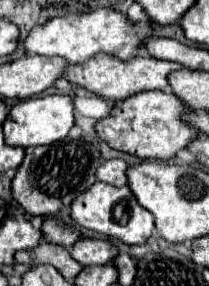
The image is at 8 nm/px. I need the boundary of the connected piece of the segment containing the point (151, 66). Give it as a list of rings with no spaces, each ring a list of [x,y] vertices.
[[[95,54],[85,64],[69,66],[69,70],[65,72],[63,78],[67,78],[69,82],[75,82],[107,100],[125,100],[125,98],[129,98],[129,94],[137,94],[137,92],[145,92],[145,90],[161,90],[161,92],[169,90],[169,82],[167,82],[169,74],[173,70],[181,70],[181,68],[183,66],[177,66],[177,62],[161,62],[159,58],[149,58],[149,56],[119,60],[109,54]]]

